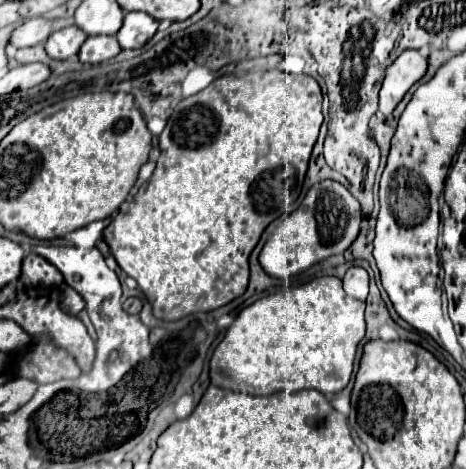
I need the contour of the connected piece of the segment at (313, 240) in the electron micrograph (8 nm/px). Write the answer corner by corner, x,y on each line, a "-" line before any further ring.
324,181
308,191
302,205
290,213
274,231
272,239
260,251
260,265
272,277
292,277
306,271
310,265
324,261
326,257
344,253
360,231
360,203
350,195
346,187
336,181

